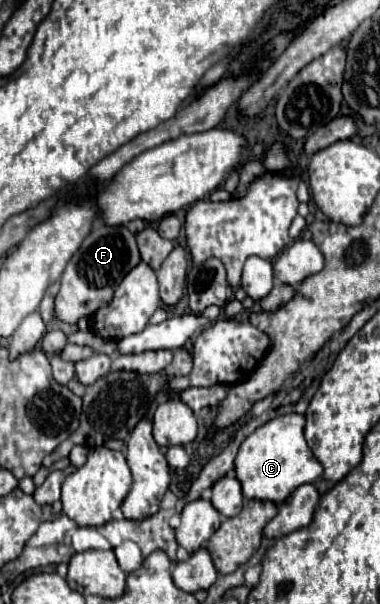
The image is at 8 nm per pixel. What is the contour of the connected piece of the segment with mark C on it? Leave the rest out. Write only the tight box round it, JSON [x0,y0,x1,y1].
[234,413,322,505]

